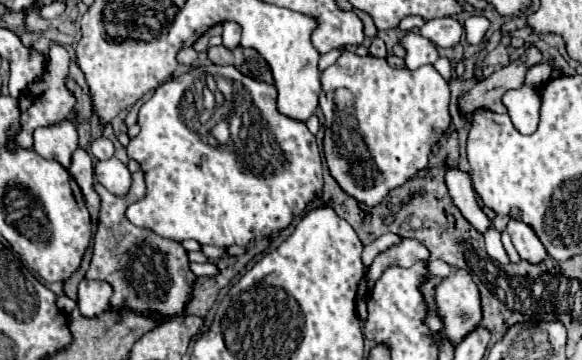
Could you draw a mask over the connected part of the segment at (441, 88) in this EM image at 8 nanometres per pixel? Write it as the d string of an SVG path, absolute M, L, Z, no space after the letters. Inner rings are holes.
M344 52L330 68L322 72L320 80L320 108L326 118L324 156L332 178L348 196L366 204L368 208L374 208L382 204L394 188L428 168L432 146L438 144L438 140L450 128L450 88L434 66L422 66L418 70L392 68L384 58L362 58L354 52Z

